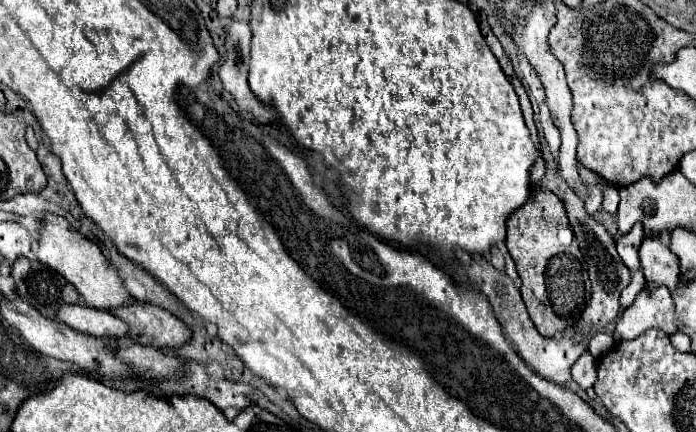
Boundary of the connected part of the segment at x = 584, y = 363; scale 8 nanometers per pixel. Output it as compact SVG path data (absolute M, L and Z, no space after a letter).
M585 352L571 368L571 374L573 374L573 380L583 388L583 390L589 390L595 380L597 380L597 370L595 370L595 358Z

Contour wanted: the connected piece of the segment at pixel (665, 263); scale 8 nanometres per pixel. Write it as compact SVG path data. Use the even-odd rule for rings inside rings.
M645 238L639 248L639 260L647 280L647 290L653 292L659 286L667 286L669 290L677 288L679 266L665 238Z

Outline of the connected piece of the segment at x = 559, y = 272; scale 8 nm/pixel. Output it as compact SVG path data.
M533 186L529 200L507 220L505 244L515 260L519 278L523 282L523 302L539 334L553 338L565 332L567 326L575 326L581 320L587 298L591 296L591 282L587 264L573 236L561 200L541 186Z

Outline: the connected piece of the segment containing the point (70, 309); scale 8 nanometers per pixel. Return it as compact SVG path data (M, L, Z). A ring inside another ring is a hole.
M81 304L63 306L57 318L73 330L85 332L95 338L123 338L129 334L129 326L125 326L125 322L121 322L117 316Z

